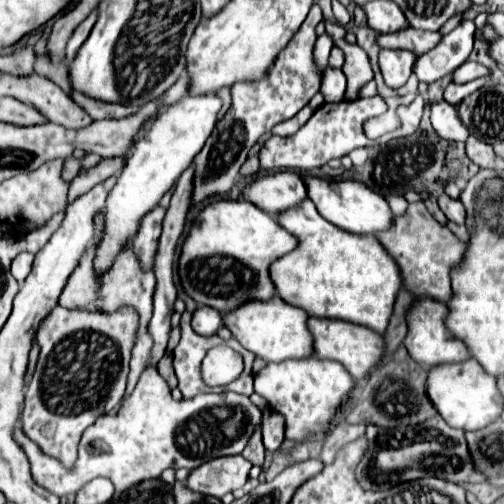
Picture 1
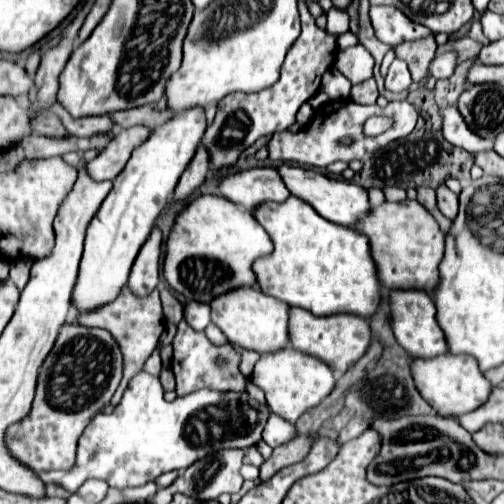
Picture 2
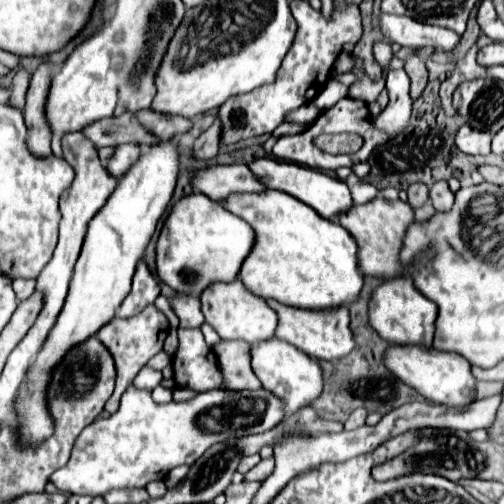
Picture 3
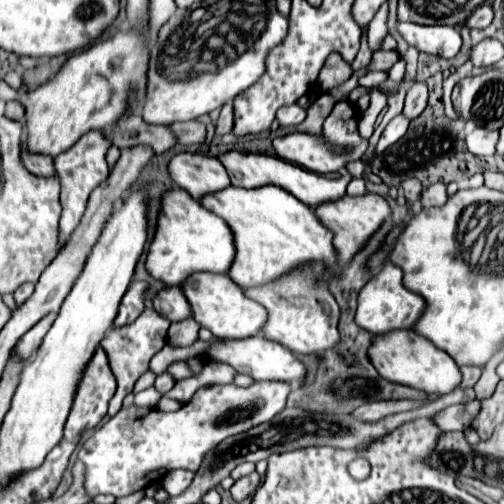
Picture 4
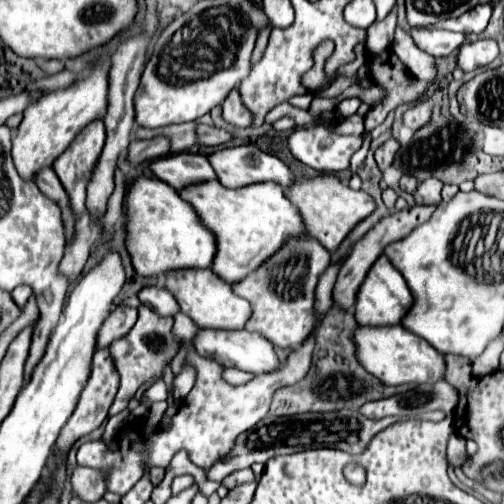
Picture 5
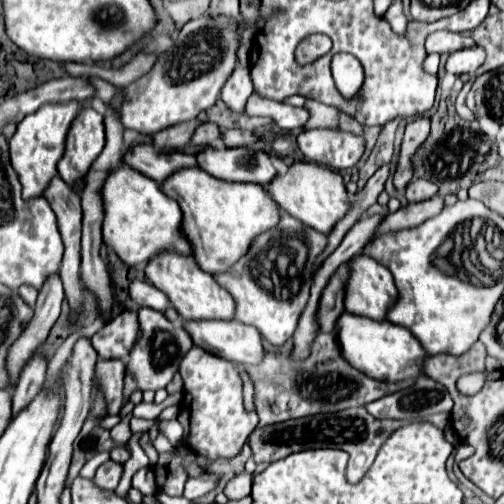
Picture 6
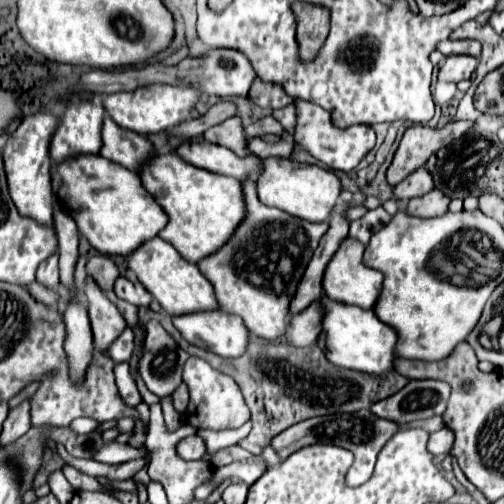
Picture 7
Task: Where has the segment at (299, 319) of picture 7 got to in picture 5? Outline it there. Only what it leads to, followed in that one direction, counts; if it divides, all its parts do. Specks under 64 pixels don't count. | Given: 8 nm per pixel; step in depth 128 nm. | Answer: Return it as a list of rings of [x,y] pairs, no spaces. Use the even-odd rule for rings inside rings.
[[[414,206],[414,208],[408,208],[408,210],[400,210],[400,212],[394,212],[394,214],[388,214],[384,216],[376,226],[372,226],[352,248],[350,256],[344,260],[342,268],[340,268],[340,274],[338,274],[338,280],[336,280],[336,286],[334,286],[334,304],[340,306],[340,308],[354,308],[354,302],[356,302],[356,292],[362,284],[362,280],[366,278],[370,266],[376,262],[376,258],[382,254],[384,246],[388,246],[390,242],[396,242],[404,236],[408,236],[416,226],[420,226],[422,222],[426,222],[432,212],[436,210],[436,206]]]

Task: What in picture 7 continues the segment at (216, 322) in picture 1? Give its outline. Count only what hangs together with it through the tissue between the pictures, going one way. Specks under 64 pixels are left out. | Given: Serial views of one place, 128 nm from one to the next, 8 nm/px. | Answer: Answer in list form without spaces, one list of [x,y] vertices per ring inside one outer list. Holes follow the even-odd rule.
[[[118,276],[118,280],[114,282],[114,292],[118,298],[122,298],[138,308],[148,306],[152,300],[150,292],[136,278],[128,278],[128,276]]]

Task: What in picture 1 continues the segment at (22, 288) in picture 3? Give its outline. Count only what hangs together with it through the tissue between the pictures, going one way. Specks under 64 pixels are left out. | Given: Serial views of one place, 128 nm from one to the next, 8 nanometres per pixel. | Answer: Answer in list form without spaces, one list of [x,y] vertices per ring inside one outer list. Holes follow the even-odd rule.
[[[22,252],[22,254],[18,254],[18,256],[12,260],[12,276],[14,276],[18,282],[22,282],[22,280],[28,276],[28,272],[30,272],[30,268],[32,268],[32,260],[34,260],[34,256],[28,254],[28,252]]]

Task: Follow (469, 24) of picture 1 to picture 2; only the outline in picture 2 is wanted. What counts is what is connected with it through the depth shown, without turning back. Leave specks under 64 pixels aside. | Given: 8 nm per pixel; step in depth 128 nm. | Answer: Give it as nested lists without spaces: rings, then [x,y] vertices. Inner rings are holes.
[[[446,52],[446,54],[432,60],[430,72],[432,72],[434,78],[450,78],[452,72],[454,72],[454,66],[456,66],[456,54]]]

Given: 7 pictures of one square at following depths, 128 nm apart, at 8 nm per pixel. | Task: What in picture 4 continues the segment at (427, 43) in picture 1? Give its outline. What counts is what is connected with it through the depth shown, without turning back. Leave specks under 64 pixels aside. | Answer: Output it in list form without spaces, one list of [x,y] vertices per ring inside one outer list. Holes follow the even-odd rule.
[[[397,50],[377,51],[372,56],[368,71],[388,71],[399,59]],[[414,82],[410,86],[410,90],[406,92],[406,104],[404,104],[404,116],[408,120],[414,120],[416,116],[420,116],[424,112],[428,104],[428,88],[424,82]]]

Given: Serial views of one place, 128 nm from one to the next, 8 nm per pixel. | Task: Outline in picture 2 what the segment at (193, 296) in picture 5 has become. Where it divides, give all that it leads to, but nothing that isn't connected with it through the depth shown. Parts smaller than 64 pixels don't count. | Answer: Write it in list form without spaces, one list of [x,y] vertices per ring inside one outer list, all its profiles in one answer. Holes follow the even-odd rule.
[[[236,288],[228,296],[216,296],[210,300],[212,322],[224,332],[224,336],[246,350],[256,350],[260,354],[276,352],[288,344],[288,304],[262,294],[258,288]]]

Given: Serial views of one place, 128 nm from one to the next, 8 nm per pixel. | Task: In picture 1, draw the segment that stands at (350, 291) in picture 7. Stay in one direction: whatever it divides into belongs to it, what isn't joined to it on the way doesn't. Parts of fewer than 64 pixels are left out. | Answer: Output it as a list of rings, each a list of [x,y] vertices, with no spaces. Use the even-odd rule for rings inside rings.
[[[418,298],[406,312],[406,324],[408,324],[408,332],[404,338],[404,346],[408,348],[408,354],[422,366],[432,368],[438,364],[446,364],[446,362],[462,362],[466,358],[470,358],[466,346],[452,338],[452,334],[448,332],[448,328],[444,326],[444,318],[446,318],[446,306],[436,302],[436,300],[428,300],[428,298]]]

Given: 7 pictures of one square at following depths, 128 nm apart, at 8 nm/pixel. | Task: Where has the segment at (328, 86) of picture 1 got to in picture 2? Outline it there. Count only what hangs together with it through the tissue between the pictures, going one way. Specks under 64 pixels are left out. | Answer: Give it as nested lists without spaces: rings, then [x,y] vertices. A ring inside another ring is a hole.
[[[330,68],[321,82],[321,90],[324,90],[332,100],[344,100],[350,96],[350,80],[342,76],[336,68]]]

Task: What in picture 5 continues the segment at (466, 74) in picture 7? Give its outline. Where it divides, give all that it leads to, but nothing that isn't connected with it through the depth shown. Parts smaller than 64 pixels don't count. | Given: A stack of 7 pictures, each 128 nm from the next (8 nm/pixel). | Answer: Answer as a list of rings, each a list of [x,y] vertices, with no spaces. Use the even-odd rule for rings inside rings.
[[[478,40],[468,42],[458,50],[456,64],[464,72],[472,72],[476,68],[484,68],[490,62],[494,62],[498,56],[498,44],[494,40]]]

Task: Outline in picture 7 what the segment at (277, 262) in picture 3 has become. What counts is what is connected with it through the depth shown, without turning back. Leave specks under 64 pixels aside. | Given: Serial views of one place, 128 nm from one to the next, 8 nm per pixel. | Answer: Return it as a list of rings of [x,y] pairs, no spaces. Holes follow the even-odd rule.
[[[160,154],[144,172],[138,172],[144,190],[148,190],[154,200],[164,208],[168,224],[160,230],[160,238],[170,242],[188,262],[198,262],[200,258],[216,252],[226,244],[244,220],[244,196],[240,180],[212,174],[208,170],[190,166],[176,154]]]

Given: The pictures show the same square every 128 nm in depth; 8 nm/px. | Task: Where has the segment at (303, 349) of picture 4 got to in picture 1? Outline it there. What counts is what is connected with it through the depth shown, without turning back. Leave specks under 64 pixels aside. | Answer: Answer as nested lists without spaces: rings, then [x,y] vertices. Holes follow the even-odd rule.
[[[308,318],[308,330],[312,332],[314,338],[314,358],[322,360],[336,360],[340,362],[354,380],[362,380],[368,376],[368,372],[376,370],[382,364],[382,354],[384,354],[384,340],[378,332],[372,332],[370,328],[360,328],[358,324],[348,324],[344,320],[316,320]]]

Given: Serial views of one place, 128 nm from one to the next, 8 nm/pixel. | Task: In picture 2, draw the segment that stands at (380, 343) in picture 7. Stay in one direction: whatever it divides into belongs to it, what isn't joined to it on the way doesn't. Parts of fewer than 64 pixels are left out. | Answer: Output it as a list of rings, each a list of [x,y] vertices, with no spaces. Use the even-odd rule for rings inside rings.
[[[444,352],[444,356],[434,356],[432,360],[412,360],[412,376],[416,376],[420,396],[424,396],[424,400],[428,400],[440,416],[460,416],[472,412],[488,400],[492,390],[492,384],[480,372],[478,362],[466,354]]]

